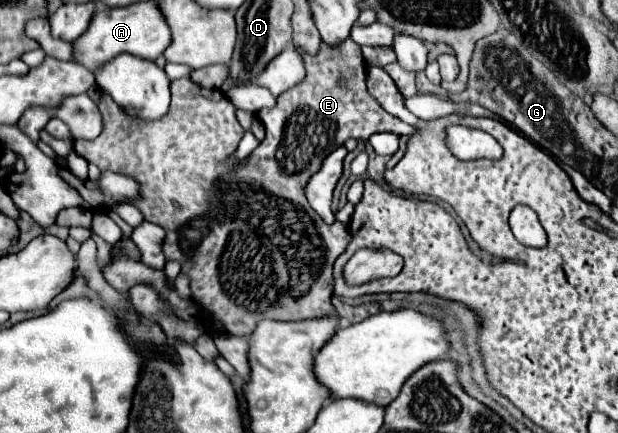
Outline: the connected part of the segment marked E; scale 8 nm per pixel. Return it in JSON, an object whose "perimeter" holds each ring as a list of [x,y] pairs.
{"perimeter":[[[347,39],[341,45],[341,51],[337,51],[337,47],[325,47],[325,43],[321,45],[321,51],[313,57],[313,55],[305,55],[305,69],[307,69],[307,77],[301,81],[301,85],[291,87],[289,91],[281,93],[277,97],[277,105],[273,109],[261,109],[257,115],[261,119],[261,123],[265,125],[265,139],[259,143],[259,147],[245,159],[233,159],[231,155],[237,151],[237,143],[241,141],[241,129],[239,123],[235,119],[235,105],[229,101],[229,97],[223,91],[217,89],[203,89],[199,85],[195,85],[189,79],[177,79],[171,81],[171,105],[167,115],[163,115],[157,121],[141,121],[141,119],[133,119],[129,117],[113,99],[111,95],[107,95],[105,91],[101,93],[99,99],[99,111],[103,115],[103,123],[105,129],[103,133],[93,139],[93,141],[85,141],[85,139],[77,139],[75,141],[75,151],[85,157],[87,161],[95,163],[101,171],[115,171],[115,173],[123,173],[129,175],[133,179],[137,179],[141,183],[141,191],[143,191],[143,199],[139,199],[135,205],[141,209],[141,213],[145,215],[147,221],[153,221],[155,225],[163,227],[167,233],[167,239],[163,243],[163,253],[167,259],[179,261],[181,263],[181,271],[185,275],[191,277],[191,293],[193,299],[205,309],[205,313],[211,313],[215,317],[219,317],[227,331],[233,335],[251,335],[255,331],[255,325],[261,319],[275,319],[275,321],[301,321],[301,319],[313,319],[313,317],[325,317],[325,315],[333,315],[333,305],[331,305],[331,295],[333,295],[333,263],[337,259],[337,255],[341,255],[341,251],[345,251],[347,243],[349,243],[349,231],[347,227],[339,227],[339,223],[327,225],[319,219],[319,215],[311,209],[311,205],[307,203],[305,197],[305,185],[309,183],[309,179],[319,171],[325,155],[333,153],[337,147],[341,147],[347,139],[357,139],[357,141],[367,141],[371,135],[375,133],[397,133],[397,135],[413,135],[417,129],[413,125],[407,125],[405,121],[393,117],[391,113],[387,113],[367,91],[365,87],[365,63],[363,63],[363,55],[357,43],[353,43],[353,39]]]}

